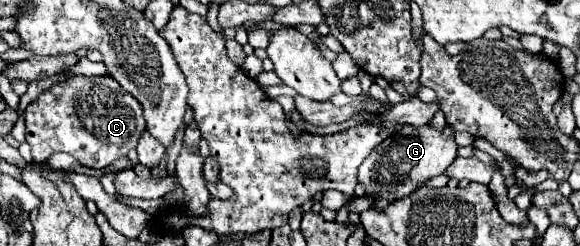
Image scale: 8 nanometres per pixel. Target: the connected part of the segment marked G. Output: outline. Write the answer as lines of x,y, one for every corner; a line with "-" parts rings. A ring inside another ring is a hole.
423,125
419,129
405,127
401,131
395,131
393,137
385,139
381,145
373,149
373,153
361,163
357,171
357,181
365,185
367,193
375,197
375,203
371,209
385,211
389,203
395,203
397,199
411,195
419,187
423,187
429,179
441,175
457,157
457,143
453,139
453,131
447,127
445,131
437,131
431,125

